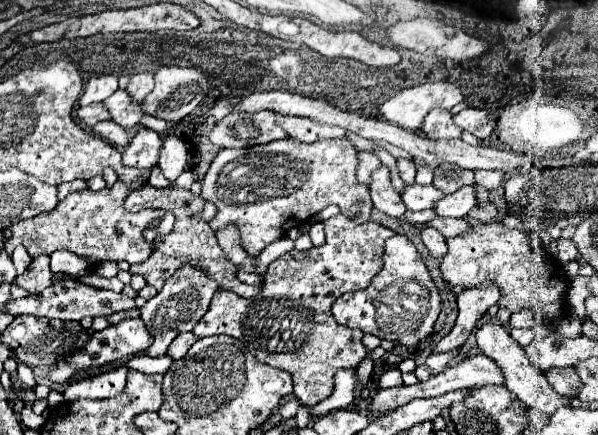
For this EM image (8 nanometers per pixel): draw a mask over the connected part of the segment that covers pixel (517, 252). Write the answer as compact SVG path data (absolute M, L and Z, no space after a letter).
M479 223L473 233L447 239L447 255L441 259L441 277L461 289L477 287L483 281L495 281L501 289L499 305L511 313L531 307L539 319L561 319L563 301L567 295L567 275L555 257L547 257L539 239L531 241L519 229L509 229L503 223Z

